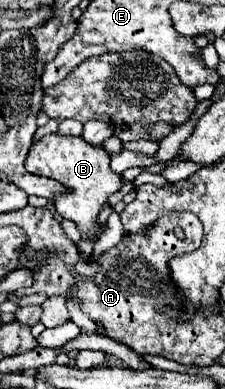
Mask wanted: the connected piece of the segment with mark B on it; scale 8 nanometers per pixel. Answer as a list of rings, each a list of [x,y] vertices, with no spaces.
[[[48,134],[40,142],[34,142],[34,146],[30,148],[26,170],[30,174],[46,176],[60,182],[68,192],[54,196],[56,212],[62,218],[72,220],[84,240],[98,238],[104,228],[104,224],[98,222],[98,214],[108,204],[108,198],[122,188],[122,176],[112,172],[110,156],[104,152],[104,148],[92,148],[90,144],[84,144],[80,136]]]

